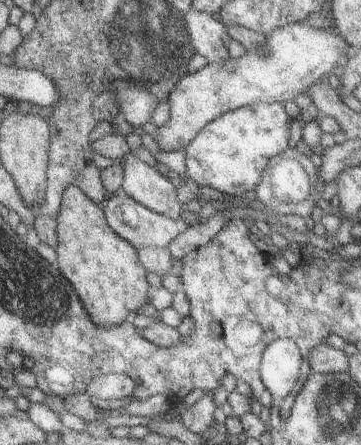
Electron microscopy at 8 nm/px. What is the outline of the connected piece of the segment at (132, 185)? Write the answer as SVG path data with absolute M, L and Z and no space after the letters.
M127 153L123 157L125 167L125 189L128 195L139 201L142 205L167 215L172 219L181 219L187 206L176 195L175 183L170 176L161 175L155 167L147 165L139 155Z

